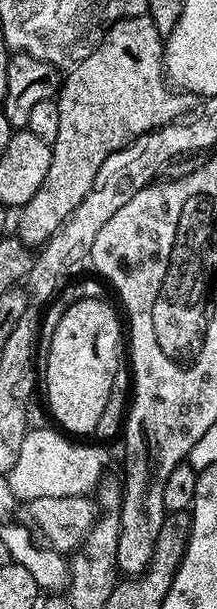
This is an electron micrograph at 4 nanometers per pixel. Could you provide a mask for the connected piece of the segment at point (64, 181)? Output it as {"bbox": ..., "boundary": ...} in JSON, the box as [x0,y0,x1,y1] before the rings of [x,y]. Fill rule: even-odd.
{"bbox":[17,16,197,247],"boundary":[[[124,16],[108,29],[105,39],[95,48],[93,55],[81,59],[68,72],[71,74],[68,77],[66,74],[62,78],[61,88],[57,94],[61,124],[57,131],[57,139],[50,145],[49,172],[45,175],[45,183],[37,187],[37,195],[33,195],[33,199],[29,199],[29,203],[25,203],[18,210],[17,233],[24,243],[32,247],[42,246],[58,229],[62,229],[70,213],[81,203],[81,199],[89,195],[97,179],[97,170],[101,167],[101,163],[105,163],[105,159],[109,159],[109,155],[123,149],[130,141],[143,136],[144,133],[158,130],[162,126],[180,120],[184,114],[196,108],[197,101],[194,96],[174,97],[170,93],[172,90],[165,80],[163,68],[164,52],[165,39],[159,34],[157,27],[153,27],[151,17]]]}

